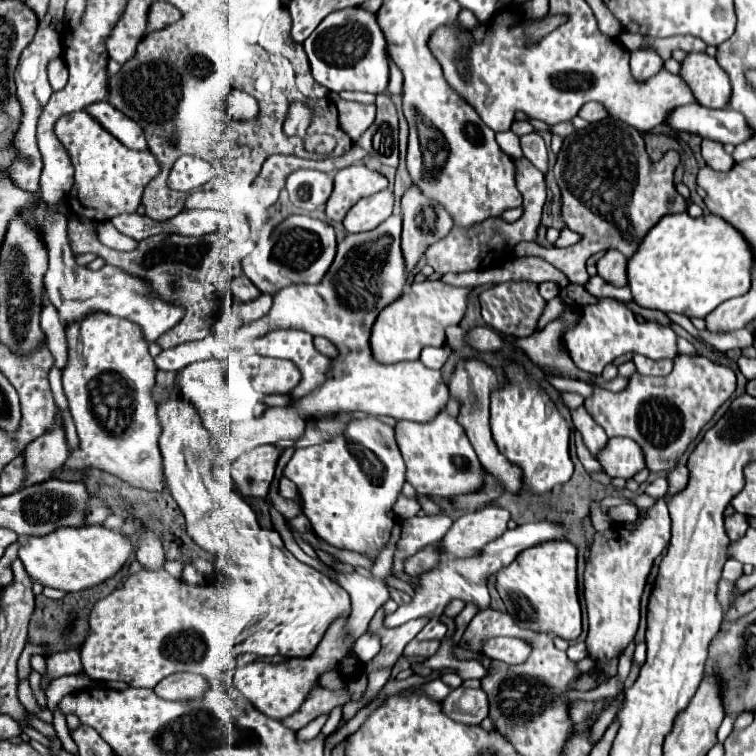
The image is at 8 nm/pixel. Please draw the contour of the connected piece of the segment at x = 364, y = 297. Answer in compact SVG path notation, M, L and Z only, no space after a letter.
M389 216L375 230L365 234L347 234L337 246L335 262L317 286L283 288L277 292L277 298L273 296L269 316L263 316L261 320L241 328L241 340L253 340L277 328L297 328L331 340L339 350L339 356L329 368L325 384L321 384L317 392L293 400L291 406L269 408L261 414L257 420L257 436L253 445L245 448L245 454L257 446L275 444L285 438L299 440L309 420L333 418L341 412L385 414L397 420L427 422L445 408L449 400L449 388L445 386L439 370L431 370L419 360L397 362L389 366L379 364L373 358L369 344L361 340L371 336L371 326L377 314L401 296L405 280L407 272L401 258L401 216Z

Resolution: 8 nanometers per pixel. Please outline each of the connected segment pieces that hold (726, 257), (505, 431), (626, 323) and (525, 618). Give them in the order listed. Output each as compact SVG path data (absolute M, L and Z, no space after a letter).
M687 212L683 214L667 214L663 216L641 240L639 250L627 258L627 286L633 292L633 302L641 308L651 308L659 312L677 312L687 318L705 318L713 312L721 302L743 296L751 286L751 248L745 244L745 238L731 228L723 218L713 214L703 214L701 218L691 218Z
M517 364L507 366L507 386L491 394L491 434L499 452L521 468L523 486L531 494L551 492L553 486L565 484L571 478L569 424L549 396Z
M609 298L601 300L599 304L585 306L579 324L565 332L563 342L567 346L569 356L577 364L577 368L581 368L583 372L595 374L595 376L601 374L601 370L607 364L611 364L617 356L627 354L627 352L643 354L651 360L675 358L679 354L677 352L677 334L671 328L659 326L655 322L637 322L637 318L633 316L631 310L627 310L623 304L609 300Z
M567 540L537 544L497 572L495 588L521 628L549 632L563 640L577 640L581 634L581 606L577 594L577 548Z

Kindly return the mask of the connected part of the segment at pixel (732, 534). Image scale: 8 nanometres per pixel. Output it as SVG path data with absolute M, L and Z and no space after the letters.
M735 512L733 516L725 518L725 532L727 532L729 540L739 540L741 536L745 536L747 528L749 528L749 524L747 524L747 520L745 520L743 514Z

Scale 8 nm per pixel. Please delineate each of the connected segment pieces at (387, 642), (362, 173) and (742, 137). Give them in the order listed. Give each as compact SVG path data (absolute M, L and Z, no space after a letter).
M380 607L380 611L378 611L380 626L375 632L381 636L381 652L371 662L365 664L365 672L371 672L375 668L393 668L393 664L401 656L405 644L411 642L425 626L425 620L409 620L409 624L401 624L397 628L385 628L383 626L384 616L383 608Z
M355 164L343 168L335 174L333 194L327 200L327 218L335 222L343 222L347 210L361 198L369 194L377 194L387 188L387 178L375 170L369 170L363 164Z
M697 102L677 108L669 114L665 124L679 132L699 134L701 138L717 140L723 144L741 144L751 138L751 128L747 126L745 118L733 110L713 110L705 108Z

